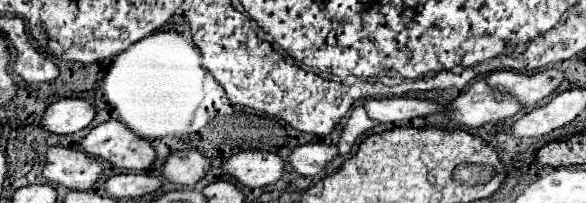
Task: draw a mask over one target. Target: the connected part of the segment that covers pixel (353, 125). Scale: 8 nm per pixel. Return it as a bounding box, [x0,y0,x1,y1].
[338,107,378,155]

